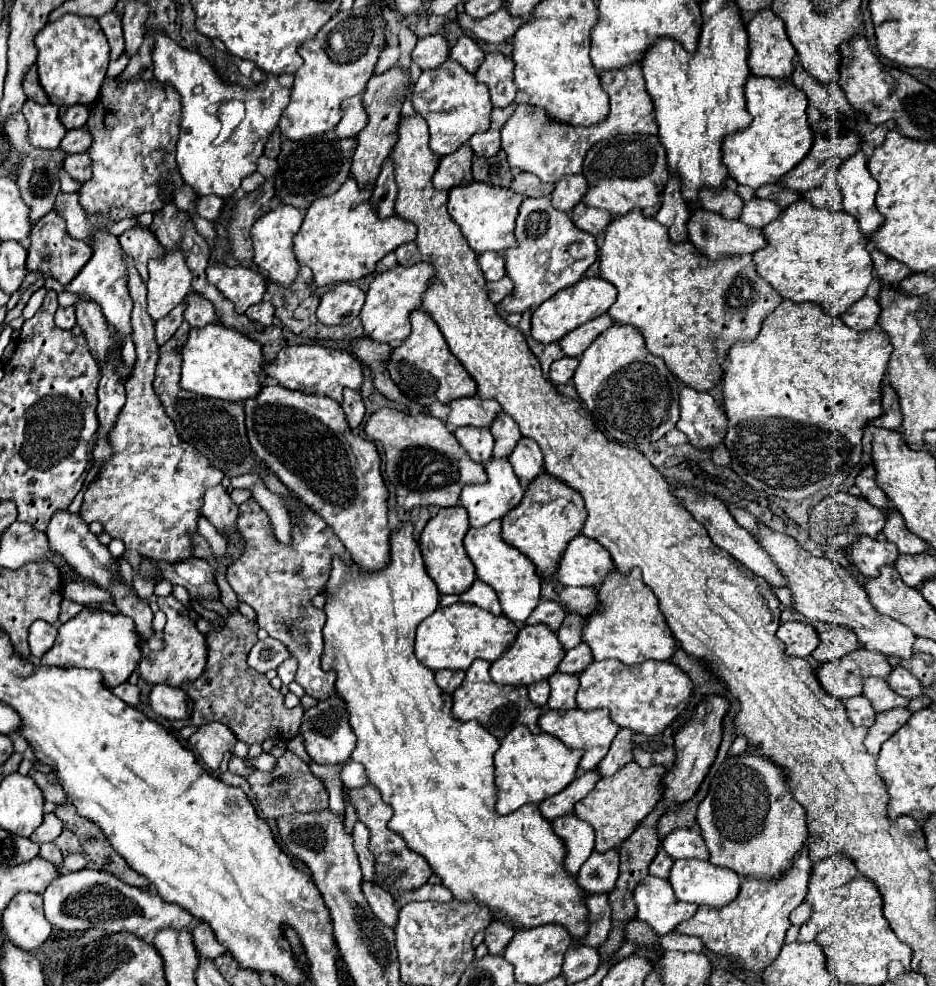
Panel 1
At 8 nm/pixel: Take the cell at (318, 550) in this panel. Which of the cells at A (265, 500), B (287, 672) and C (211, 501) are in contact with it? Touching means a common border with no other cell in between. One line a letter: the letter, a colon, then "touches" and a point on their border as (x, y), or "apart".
A: touches (271, 524)
B: touches (297, 665)
C: touches (237, 518)

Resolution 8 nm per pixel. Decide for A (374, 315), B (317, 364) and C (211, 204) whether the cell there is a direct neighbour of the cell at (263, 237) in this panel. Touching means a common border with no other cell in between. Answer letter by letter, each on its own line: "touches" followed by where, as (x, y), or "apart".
A: apart
B: apart
C: apart

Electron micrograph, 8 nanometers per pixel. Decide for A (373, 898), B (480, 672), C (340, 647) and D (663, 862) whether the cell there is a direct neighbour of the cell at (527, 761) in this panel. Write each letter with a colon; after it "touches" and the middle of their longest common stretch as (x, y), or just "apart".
A: apart
B: touches (512, 728)
C: touches (496, 789)
D: apart

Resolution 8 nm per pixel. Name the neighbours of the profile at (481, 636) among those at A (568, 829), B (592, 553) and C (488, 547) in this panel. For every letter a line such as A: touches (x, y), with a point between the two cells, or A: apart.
A: apart
B: apart
C: touches (511, 619)

